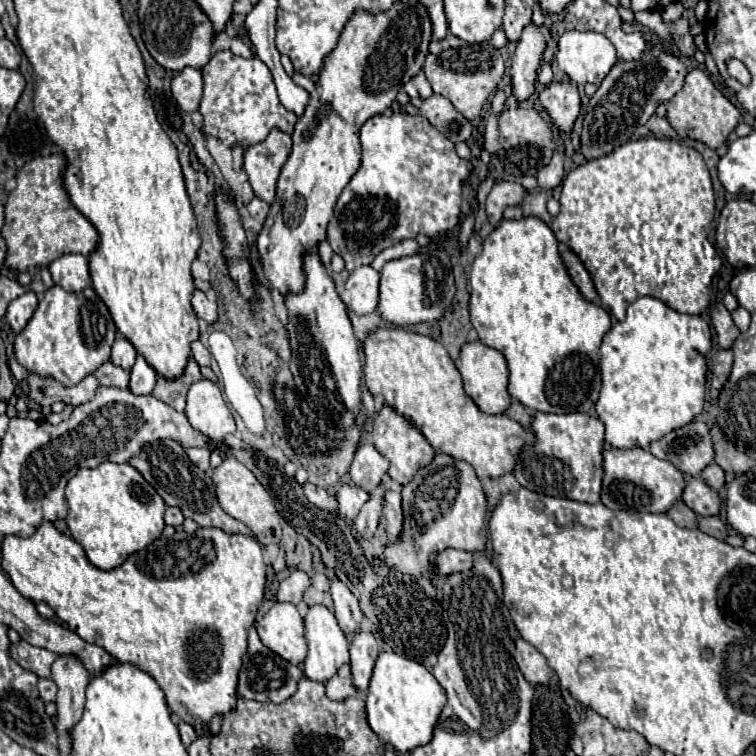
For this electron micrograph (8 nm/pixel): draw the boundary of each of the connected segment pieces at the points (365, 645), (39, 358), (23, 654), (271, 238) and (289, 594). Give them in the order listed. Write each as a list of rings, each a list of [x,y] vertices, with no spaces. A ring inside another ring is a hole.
[[[356,631],[350,641],[350,665],[352,665],[352,677],[354,685],[360,691],[368,689],[374,663],[378,659],[378,639],[372,631]]]
[[[54,285],[40,299],[28,325],[16,335],[14,357],[28,373],[52,377],[64,387],[72,387],[110,361],[114,337],[116,325],[110,311],[90,285],[80,293],[68,293]]]
[[[20,639],[18,643],[10,645],[10,655],[28,671],[34,671],[38,677],[50,677],[50,665],[58,657],[56,653],[30,645],[28,641]]]
[[[396,1],[392,9],[370,15],[366,11],[356,11],[352,19],[346,23],[336,49],[324,59],[324,67],[320,71],[320,79],[310,93],[310,103],[304,115],[298,119],[292,133],[292,153],[282,167],[278,177],[276,201],[270,205],[268,219],[264,221],[264,229],[258,235],[258,253],[264,277],[268,285],[282,295],[302,293],[304,291],[304,255],[314,251],[320,241],[326,239],[326,227],[332,219],[336,199],[342,189],[348,185],[352,175],[360,167],[360,127],[378,113],[384,113],[396,99],[398,91],[406,81],[422,69],[424,57],[428,53],[428,43],[432,37],[432,23],[428,19],[428,11],[418,1]]]
[[[296,569],[280,583],[276,597],[278,597],[278,601],[288,601],[288,603],[298,605],[308,587],[310,587],[310,575],[302,569]]]

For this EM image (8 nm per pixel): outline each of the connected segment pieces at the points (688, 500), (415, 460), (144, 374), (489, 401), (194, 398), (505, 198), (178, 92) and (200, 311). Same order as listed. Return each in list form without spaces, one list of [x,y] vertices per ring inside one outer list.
[[[688,477],[688,485],[682,493],[682,499],[696,515],[702,515],[702,517],[718,515],[722,509],[722,501],[718,493],[710,489],[702,479],[696,479],[696,477]]]
[[[384,405],[382,411],[374,417],[370,441],[372,441],[372,443],[376,445],[376,449],[390,461],[388,475],[390,475],[394,481],[398,481],[400,485],[408,483],[408,479],[412,479],[420,467],[426,467],[426,465],[434,459],[434,449],[432,449],[430,443],[426,441],[426,437],[424,437],[404,415],[400,415],[396,409],[392,409],[392,407],[388,407],[388,405]]]
[[[138,355],[136,365],[132,367],[130,391],[134,395],[150,395],[156,385],[156,379],[158,379],[158,373],[154,371],[154,367],[148,365],[148,361],[142,355]]]
[[[474,341],[474,343],[464,343],[462,351],[460,351],[460,359],[456,361],[456,367],[462,375],[464,381],[464,389],[468,391],[468,395],[474,399],[474,403],[484,411],[484,413],[504,413],[510,405],[510,393],[508,393],[508,367],[506,367],[506,359],[500,351]]]
[[[202,379],[188,389],[186,417],[190,425],[210,439],[224,439],[236,431],[234,417],[216,383]]]
[[[498,181],[492,191],[486,197],[486,215],[488,223],[498,225],[502,219],[502,213],[506,207],[522,205],[522,199],[526,195],[526,189],[520,183],[510,183],[510,181]]]
[[[186,67],[172,79],[172,95],[184,111],[192,113],[200,107],[202,85],[202,71]]]
[[[194,291],[194,297],[192,297],[192,307],[196,311],[196,315],[200,319],[204,319],[206,323],[214,323],[218,319],[216,315],[216,303],[208,301],[208,297],[202,293],[202,291]]]

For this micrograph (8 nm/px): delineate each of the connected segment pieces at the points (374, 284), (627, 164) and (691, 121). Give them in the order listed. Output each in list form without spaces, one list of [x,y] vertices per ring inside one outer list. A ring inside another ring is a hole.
[[[358,267],[356,271],[350,273],[348,281],[344,283],[340,291],[340,299],[344,305],[358,313],[358,315],[368,315],[376,311],[376,295],[378,295],[378,281],[380,273],[374,271],[372,267]]]
[[[644,137],[644,139],[638,139],[638,141],[628,141],[624,143],[620,149],[600,157],[600,159],[594,159],[594,161],[586,161],[582,163],[580,167],[572,169],[564,183],[562,183],[562,195],[560,195],[560,213],[552,219],[552,231],[556,235],[556,239],[564,245],[568,245],[580,259],[582,263],[586,265],[586,269],[590,271],[592,279],[594,279],[594,285],[596,285],[596,291],[600,295],[600,301],[606,309],[610,309],[610,313],[622,321],[626,317],[626,307],[642,297],[642,295],[650,295],[650,297],[656,297],[660,301],[664,301],[668,307],[672,307],[674,311],[680,311],[680,313],[688,313],[688,315],[700,315],[708,309],[710,305],[710,285],[714,276],[718,273],[722,266],[722,260],[718,256],[713,244],[709,242],[708,229],[710,229],[710,223],[714,221],[714,213],[716,213],[716,203],[714,203],[714,191],[712,191],[712,179],[710,179],[710,173],[708,173],[708,167],[702,159],[702,155],[692,149],[692,147],[686,147],[678,141],[672,141],[672,139],[658,139],[658,137]]]
[[[692,69],[684,79],[684,87],[668,101],[666,119],[680,135],[702,141],[710,149],[718,149],[728,141],[728,135],[736,129],[740,121],[740,111],[716,89],[716,85],[702,69]]]

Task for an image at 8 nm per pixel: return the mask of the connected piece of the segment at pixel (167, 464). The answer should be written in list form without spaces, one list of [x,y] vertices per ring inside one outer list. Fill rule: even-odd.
[[[166,439],[166,441],[148,443],[148,447],[144,447],[144,451],[140,455],[130,459],[130,465],[136,467],[144,475],[144,479],[148,483],[152,483],[152,487],[156,487],[156,491],[162,495],[166,505],[178,507],[184,513],[184,517],[194,519],[200,527],[218,527],[226,533],[242,533],[242,535],[252,537],[252,531],[244,523],[232,519],[228,513],[222,511],[222,507],[216,499],[214,483],[212,483],[210,475],[206,471],[198,469],[188,459],[182,445],[178,445],[176,441]]]

